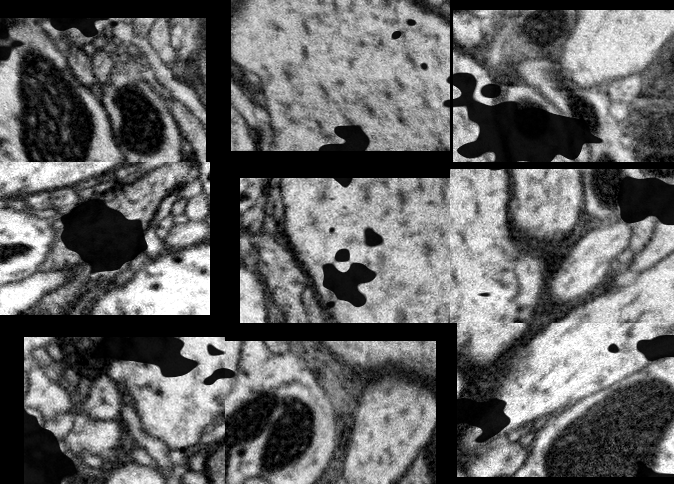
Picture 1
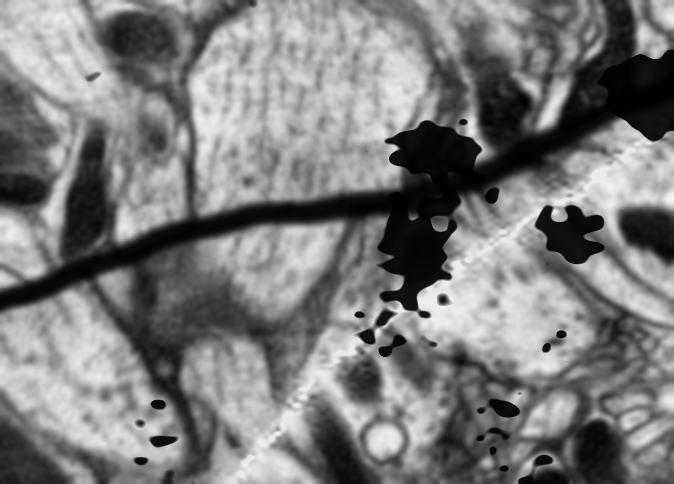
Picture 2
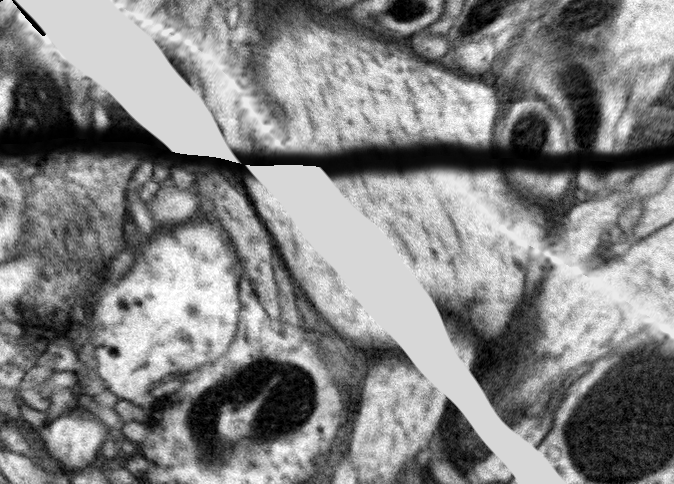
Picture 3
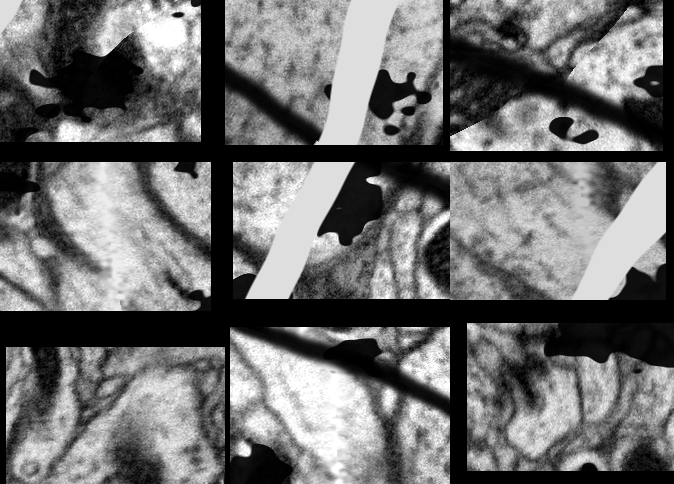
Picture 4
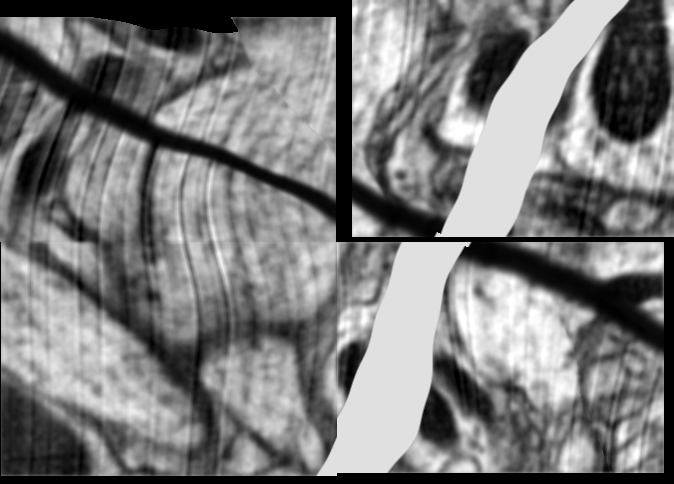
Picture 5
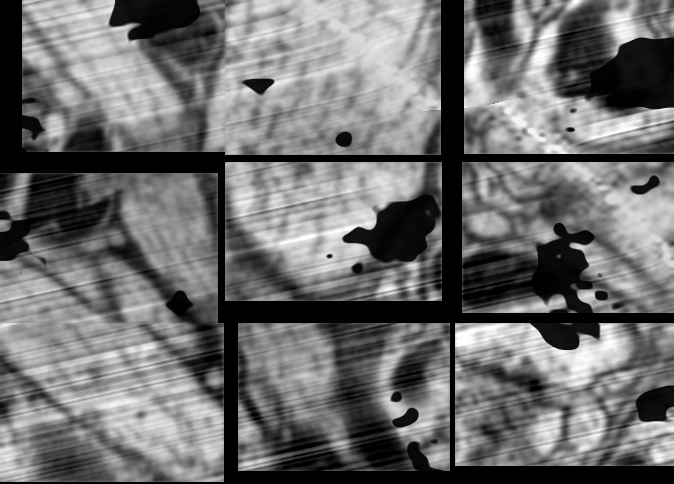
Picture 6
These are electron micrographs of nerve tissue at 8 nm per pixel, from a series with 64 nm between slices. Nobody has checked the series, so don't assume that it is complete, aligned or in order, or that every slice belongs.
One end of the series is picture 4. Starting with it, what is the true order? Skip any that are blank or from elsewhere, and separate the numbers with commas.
4, 6, 2, 5, 1, 3

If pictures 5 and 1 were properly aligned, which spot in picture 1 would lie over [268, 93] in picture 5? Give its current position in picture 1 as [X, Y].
[382, 30]

